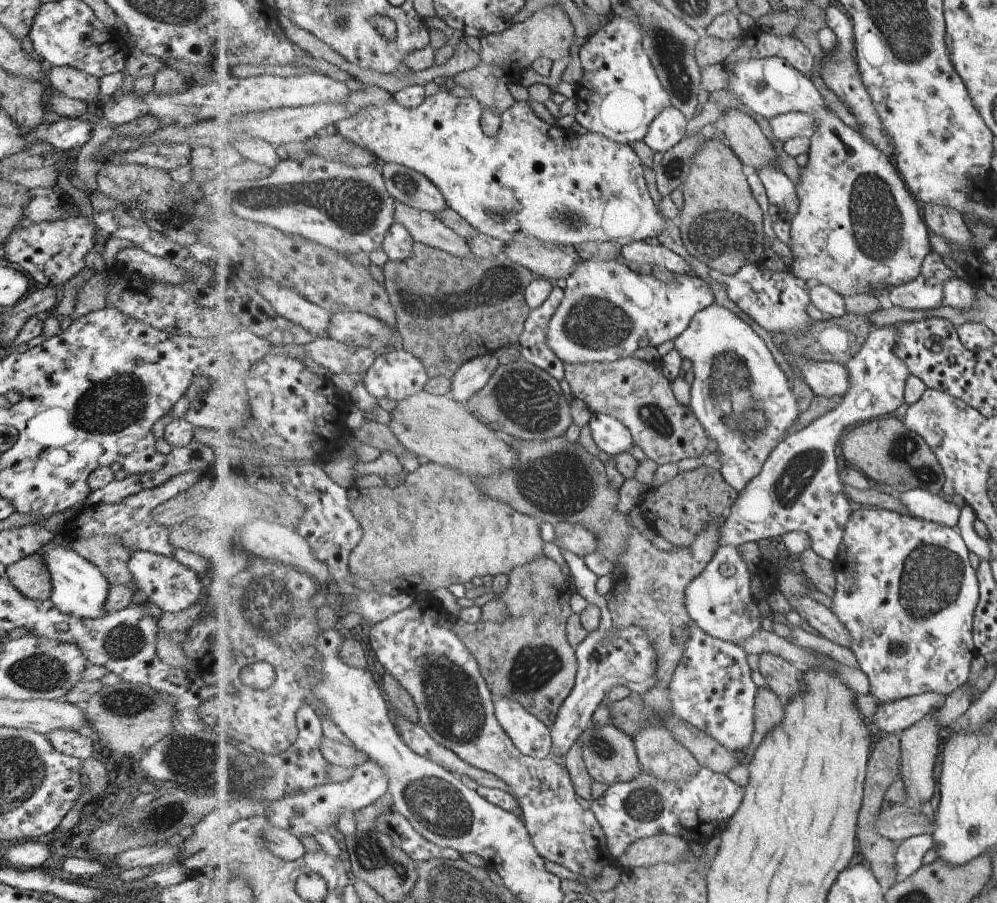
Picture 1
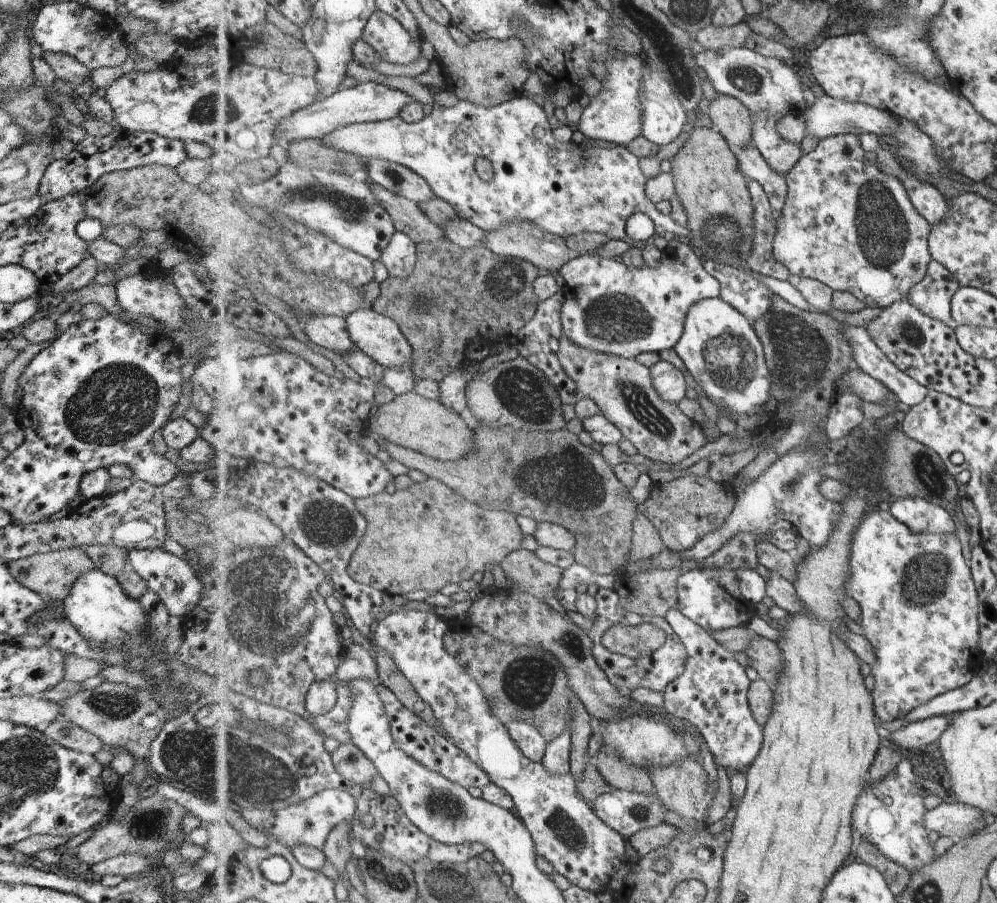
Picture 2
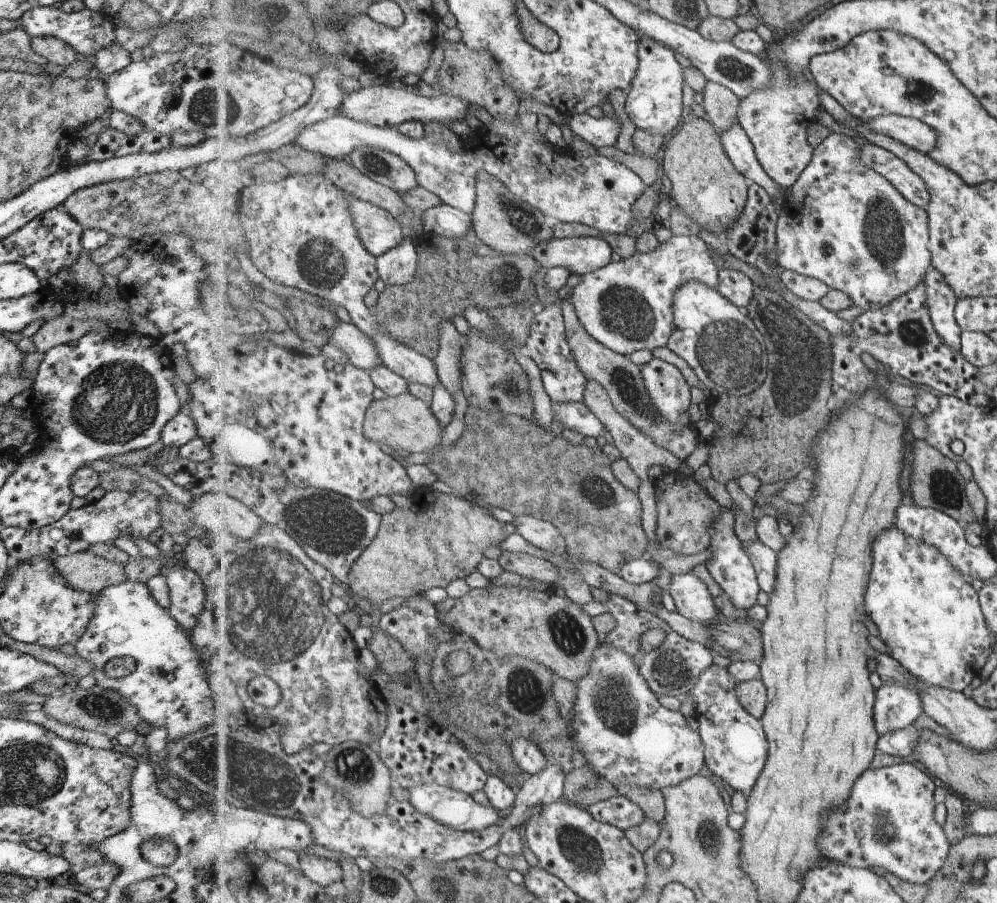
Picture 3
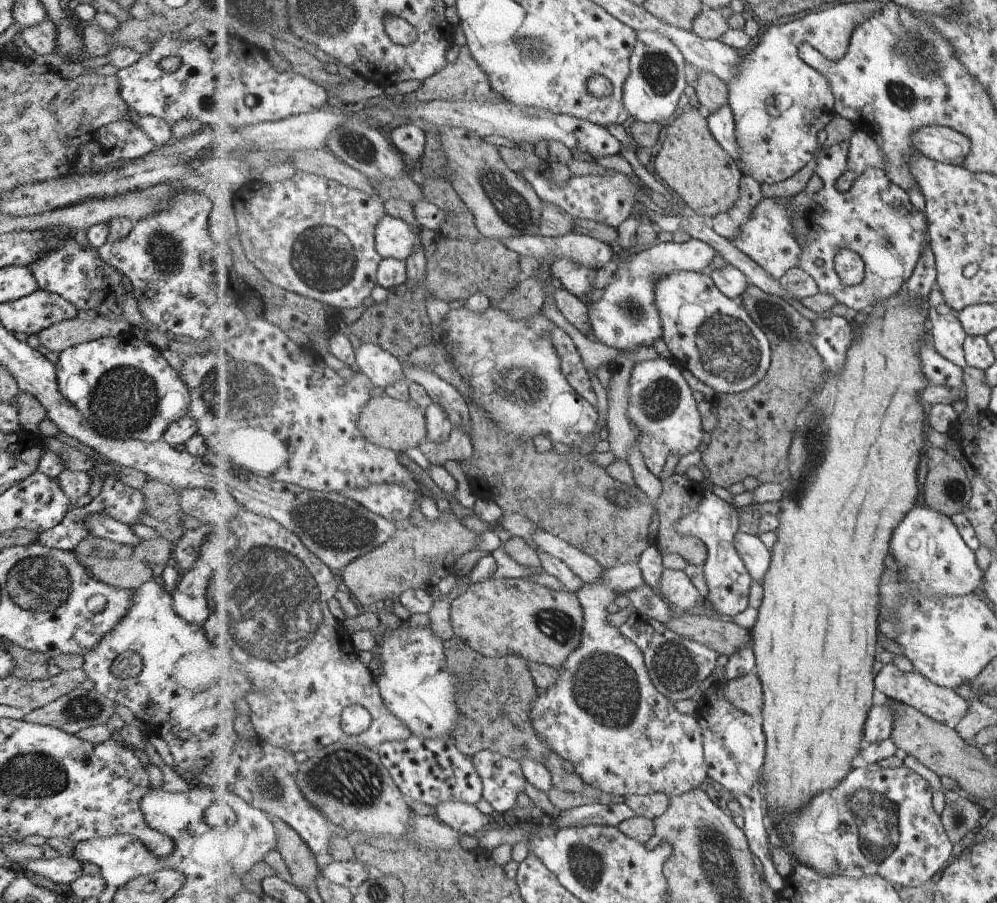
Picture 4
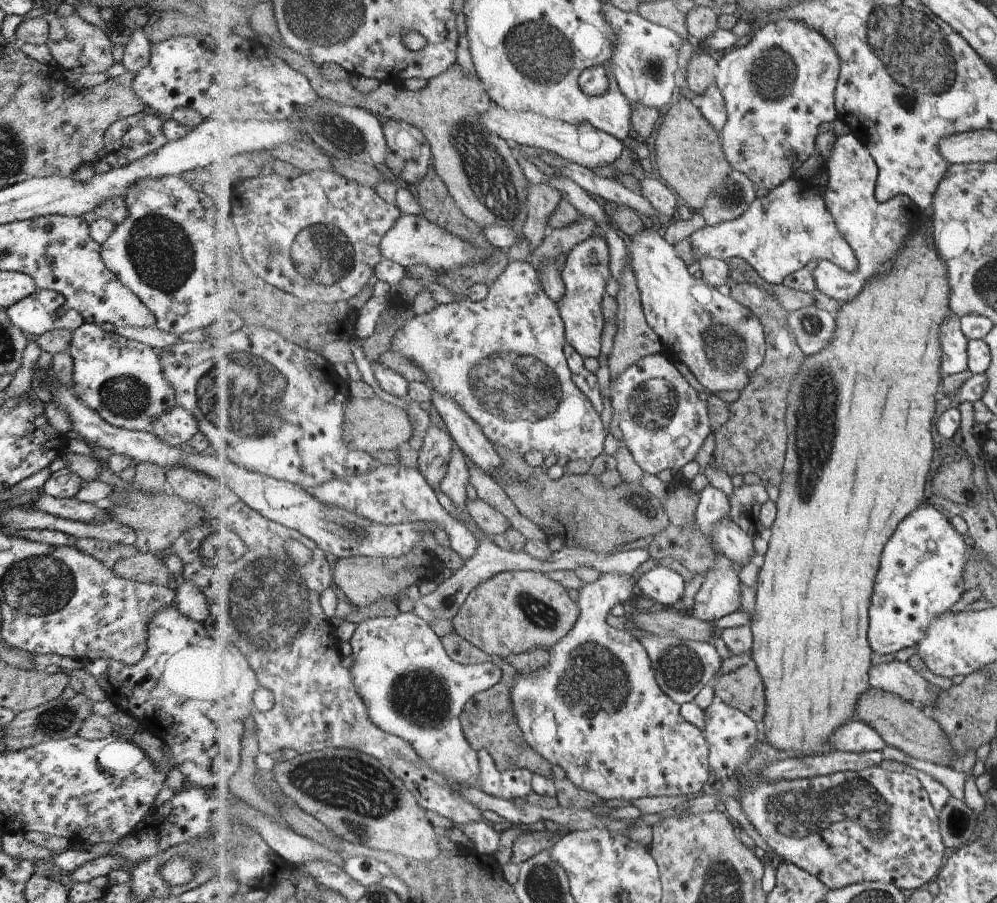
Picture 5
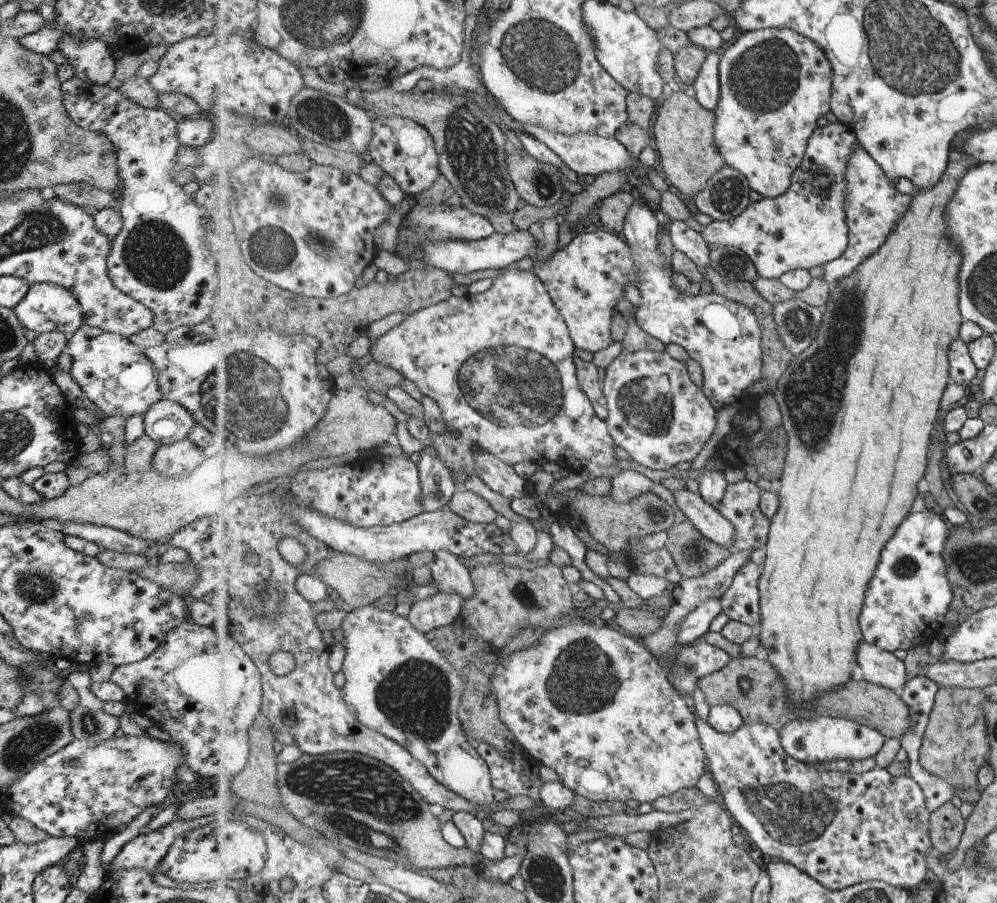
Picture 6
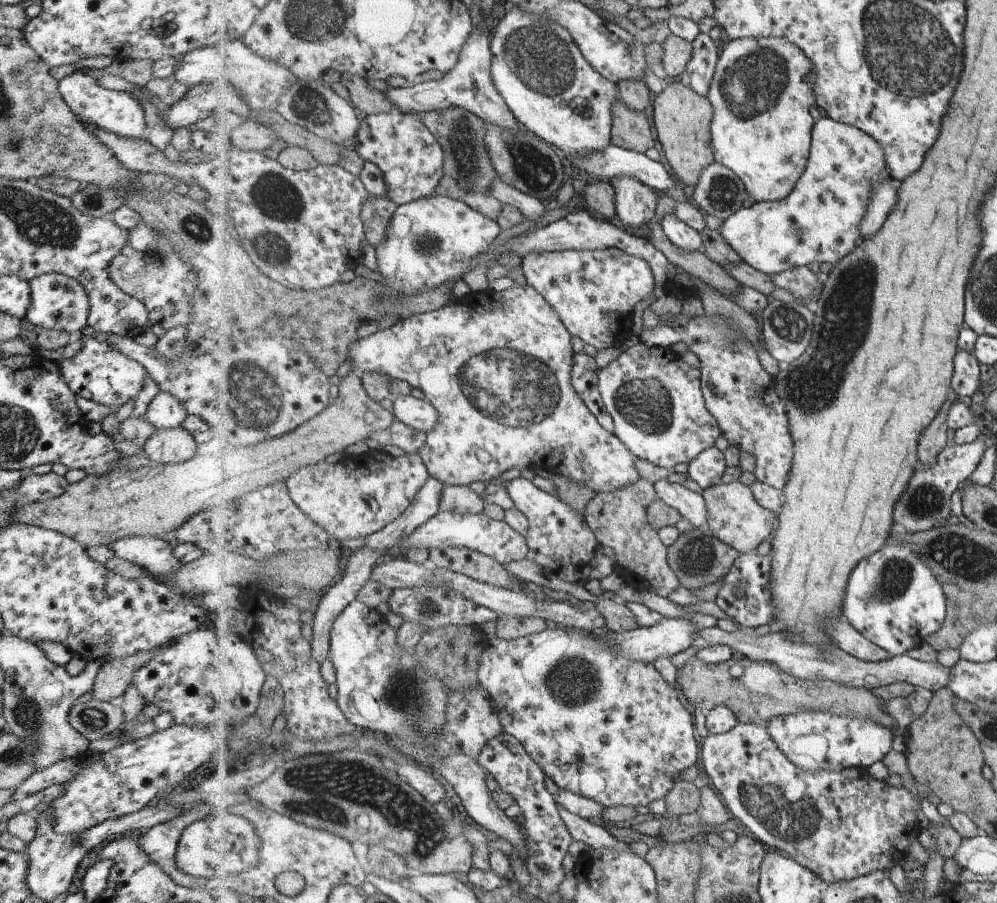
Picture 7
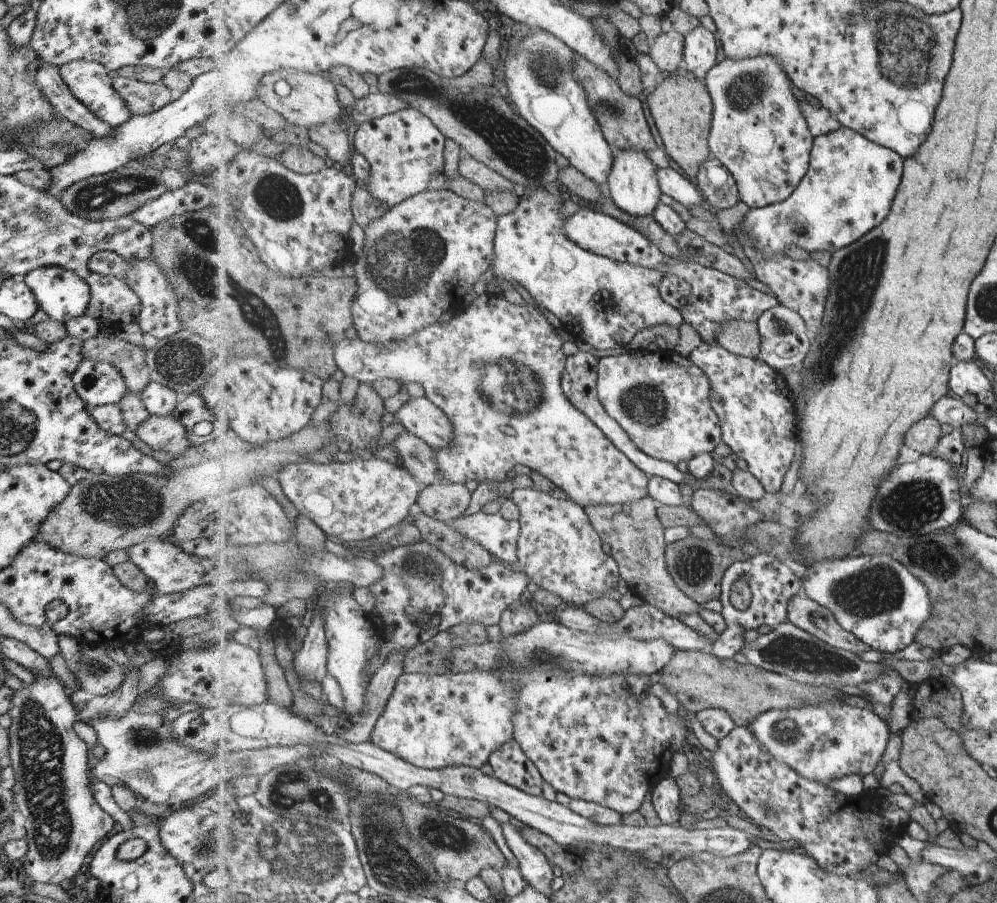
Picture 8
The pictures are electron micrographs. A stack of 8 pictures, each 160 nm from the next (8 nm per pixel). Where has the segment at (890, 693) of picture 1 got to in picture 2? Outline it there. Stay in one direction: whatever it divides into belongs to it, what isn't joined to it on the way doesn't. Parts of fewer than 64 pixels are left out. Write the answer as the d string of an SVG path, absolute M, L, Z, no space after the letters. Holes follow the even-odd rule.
M880 508L861 518L853 538L849 560L851 578L846 593L859 604L862 635L876 652L877 664L870 666L875 678L872 694L876 715L883 722L891 722L905 718L913 708L945 692L970 684L979 674L981 662L975 648L979 644L980 592L955 534L913 531L899 522L890 510Z

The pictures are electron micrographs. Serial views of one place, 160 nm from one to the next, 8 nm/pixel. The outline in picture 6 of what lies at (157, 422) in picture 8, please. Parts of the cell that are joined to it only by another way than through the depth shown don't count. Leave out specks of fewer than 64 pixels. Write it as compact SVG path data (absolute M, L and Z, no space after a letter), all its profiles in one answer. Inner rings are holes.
M188 437L171 444L159 445L152 454L150 467L162 475L173 477L187 474L203 459L205 451L194 445ZM181 464L185 474L181 474Z

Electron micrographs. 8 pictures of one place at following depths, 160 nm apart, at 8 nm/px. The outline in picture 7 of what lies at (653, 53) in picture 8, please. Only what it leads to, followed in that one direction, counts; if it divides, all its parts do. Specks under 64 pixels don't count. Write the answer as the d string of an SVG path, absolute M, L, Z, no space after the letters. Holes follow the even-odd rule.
M670 34L662 47L664 52L662 54L662 66L666 74L685 79L685 72L694 53L694 44L680 36Z

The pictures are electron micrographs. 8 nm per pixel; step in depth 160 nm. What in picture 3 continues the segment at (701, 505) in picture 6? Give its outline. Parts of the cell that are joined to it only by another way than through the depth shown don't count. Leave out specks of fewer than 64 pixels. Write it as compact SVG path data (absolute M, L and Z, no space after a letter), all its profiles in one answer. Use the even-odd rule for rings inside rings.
M759 538L744 542L743 546L756 568L762 590L770 595L777 584L779 554Z

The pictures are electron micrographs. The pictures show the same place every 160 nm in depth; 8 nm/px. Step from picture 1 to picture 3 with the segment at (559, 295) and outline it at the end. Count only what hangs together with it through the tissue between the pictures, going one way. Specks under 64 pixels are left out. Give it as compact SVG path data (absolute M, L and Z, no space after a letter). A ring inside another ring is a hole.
M557 300L545 309L537 308L524 349L525 354L531 357L540 369L544 390L552 402L579 402L585 398L589 378L582 373L570 347L562 302L563 300Z

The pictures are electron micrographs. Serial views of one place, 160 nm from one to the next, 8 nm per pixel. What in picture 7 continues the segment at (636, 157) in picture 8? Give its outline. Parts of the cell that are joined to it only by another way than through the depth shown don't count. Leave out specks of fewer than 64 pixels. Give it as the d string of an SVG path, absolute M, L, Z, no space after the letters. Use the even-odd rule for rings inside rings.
M613 177L610 180L616 192L616 214L631 227L656 220L655 210L659 196L652 186L631 177Z

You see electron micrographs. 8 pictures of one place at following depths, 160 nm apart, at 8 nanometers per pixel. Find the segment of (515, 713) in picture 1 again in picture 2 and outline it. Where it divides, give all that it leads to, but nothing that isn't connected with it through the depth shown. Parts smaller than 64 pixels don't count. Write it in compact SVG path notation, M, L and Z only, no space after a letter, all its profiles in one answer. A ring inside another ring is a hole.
M513 720L507 728L527 758L532 762L544 760L549 743L541 734L541 730L537 730L533 724L529 725L529 722L521 722L521 720Z

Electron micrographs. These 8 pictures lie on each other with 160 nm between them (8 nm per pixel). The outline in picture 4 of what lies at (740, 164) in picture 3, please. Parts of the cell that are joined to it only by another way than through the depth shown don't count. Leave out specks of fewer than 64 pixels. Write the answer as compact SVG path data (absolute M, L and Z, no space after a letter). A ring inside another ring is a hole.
M729 103L721 106L707 117L713 136L724 149L734 156L738 162L738 144L736 139L736 122L734 112Z

